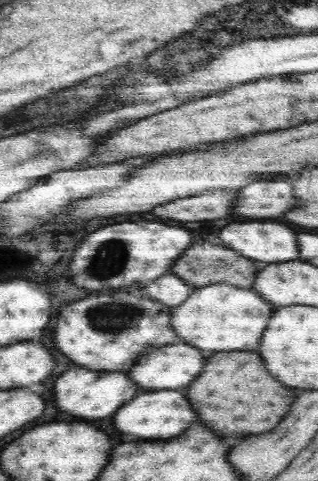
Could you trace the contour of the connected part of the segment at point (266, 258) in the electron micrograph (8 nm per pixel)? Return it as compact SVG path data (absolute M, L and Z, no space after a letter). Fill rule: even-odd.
M270 221L230 223L222 229L220 239L230 249L254 261L284 263L300 255L296 233L286 225Z

